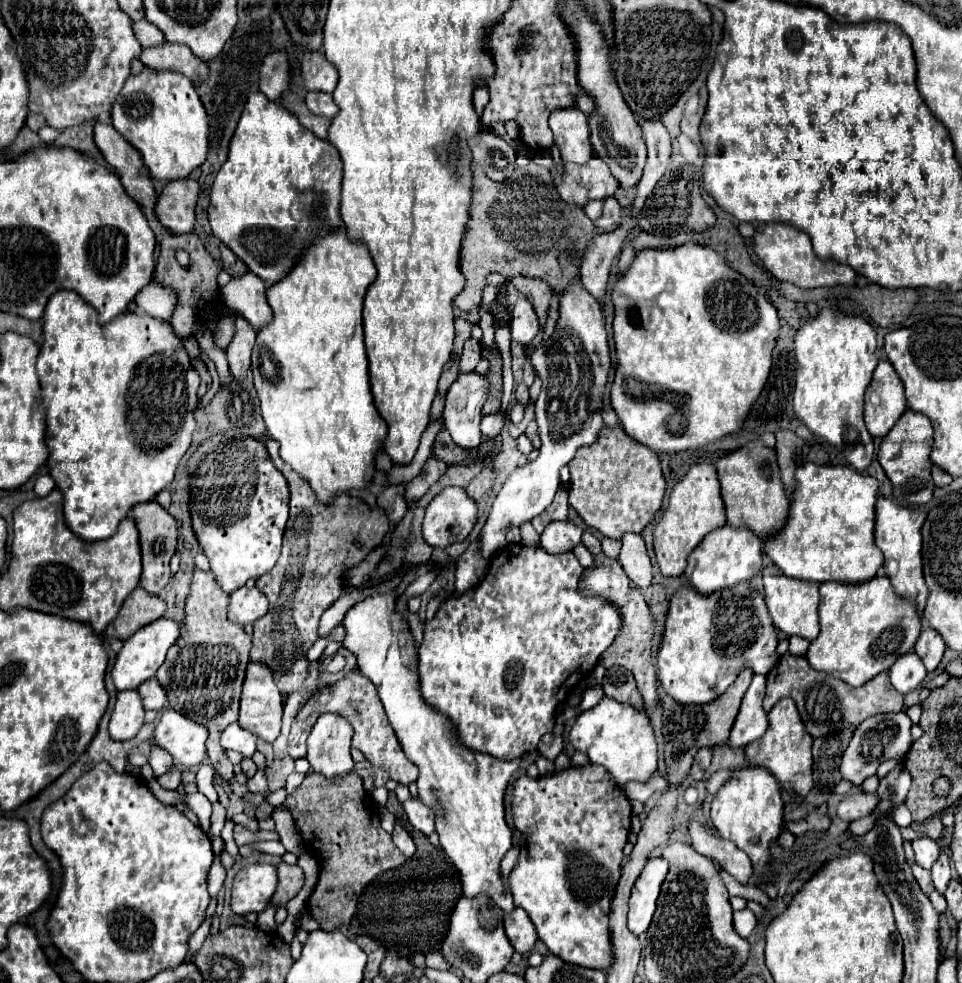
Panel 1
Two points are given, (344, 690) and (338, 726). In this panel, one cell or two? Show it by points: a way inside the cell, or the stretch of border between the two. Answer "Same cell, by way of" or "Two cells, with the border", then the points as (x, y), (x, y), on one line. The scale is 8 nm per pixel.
Two cells, with the border (306, 749), (306, 741), (314, 724), (326, 712), (338, 713), (348, 719), (348, 722), (350, 722), (354, 729), (351, 741), (352, 748)

